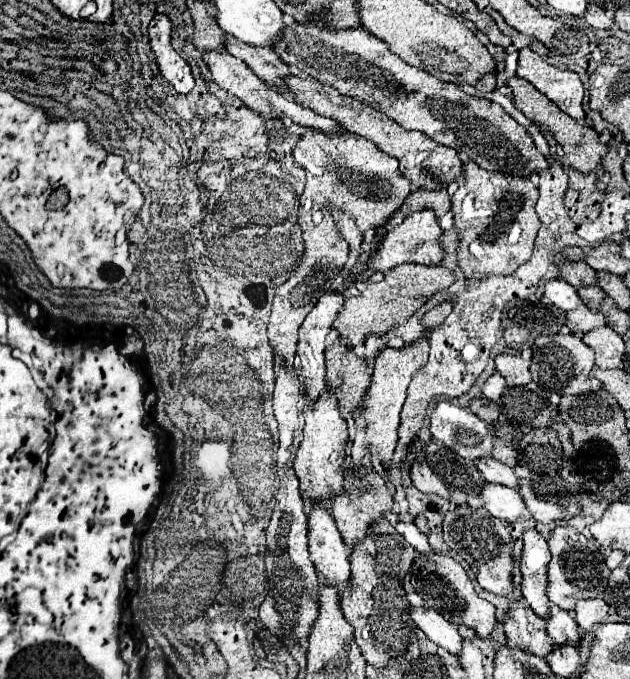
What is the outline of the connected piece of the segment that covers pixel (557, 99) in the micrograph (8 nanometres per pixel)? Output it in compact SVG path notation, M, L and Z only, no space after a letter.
M522 48L516 74L534 84L548 100L558 104L558 108L566 112L570 118L584 120L586 116L582 108L584 86L576 72L560 70L548 64L530 48Z

